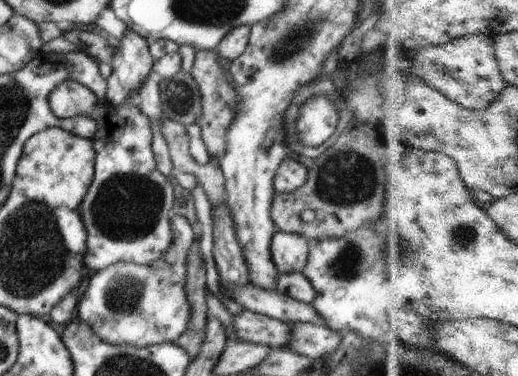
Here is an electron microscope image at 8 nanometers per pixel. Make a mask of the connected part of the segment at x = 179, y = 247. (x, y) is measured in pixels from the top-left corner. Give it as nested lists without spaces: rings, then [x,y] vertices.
[[[173,215],[170,219],[172,229],[172,243],[162,253],[160,259],[156,259],[150,265],[134,265],[128,261],[118,261],[116,265],[110,265],[105,269],[96,271],[92,277],[87,278],[86,289],[77,302],[77,318],[92,329],[92,333],[110,345],[128,345],[128,347],[144,348],[163,342],[175,344],[176,339],[188,327],[190,321],[190,305],[186,301],[184,293],[184,277],[186,277],[186,253],[192,244],[195,235],[195,227],[189,225],[180,215]]]

